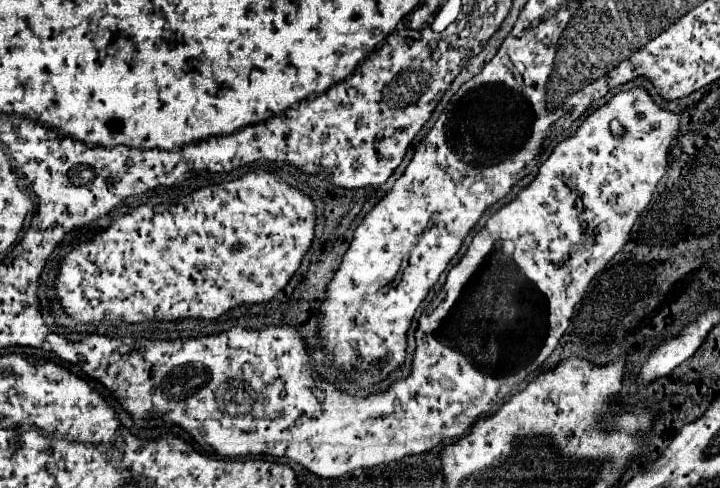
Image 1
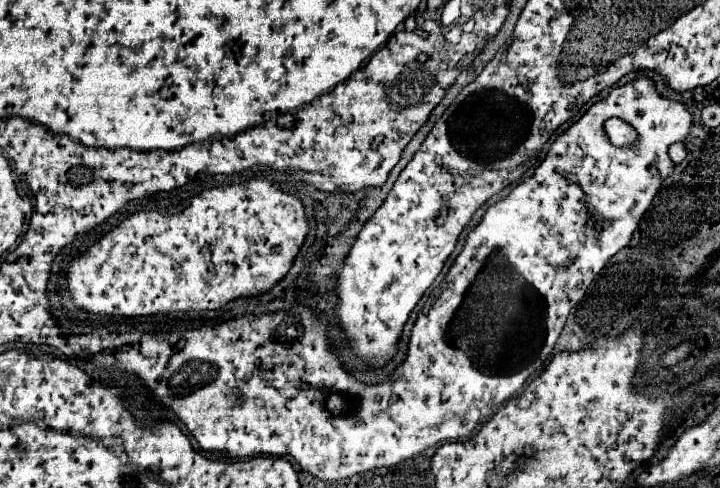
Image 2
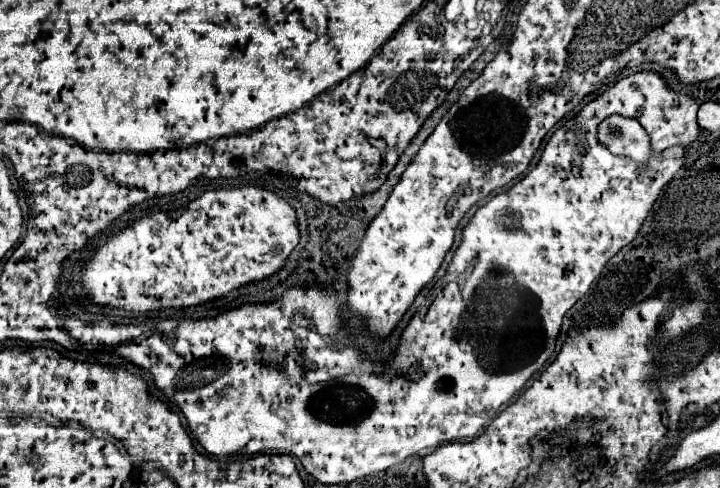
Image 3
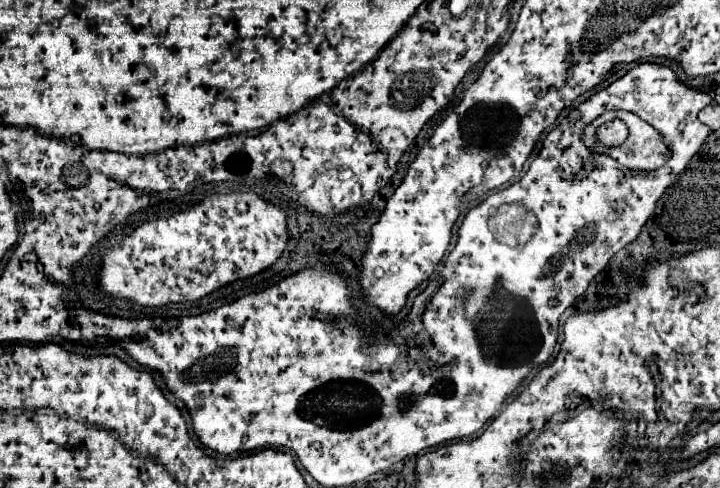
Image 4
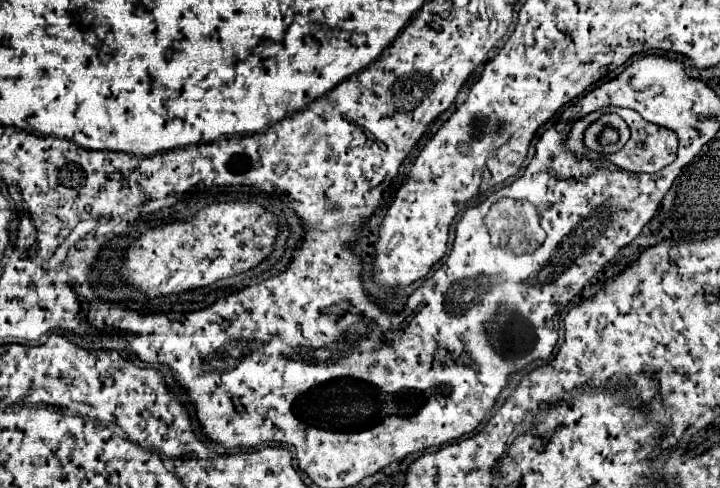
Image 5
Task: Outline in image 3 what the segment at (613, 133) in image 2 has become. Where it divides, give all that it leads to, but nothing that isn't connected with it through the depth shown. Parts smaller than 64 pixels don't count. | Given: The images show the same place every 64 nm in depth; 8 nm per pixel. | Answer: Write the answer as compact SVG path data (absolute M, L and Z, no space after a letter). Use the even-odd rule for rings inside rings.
M612 114L604 118L604 122L600 122L598 140L614 156L626 156L630 160L640 160L640 162L648 162L652 158L652 144L638 120ZM616 126L622 130L620 138L610 136L610 132L616 130Z

